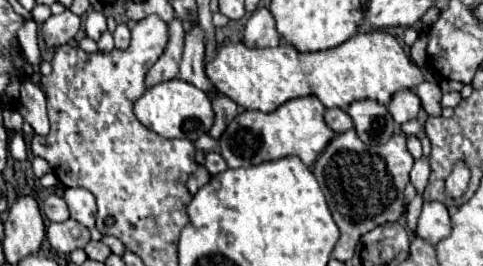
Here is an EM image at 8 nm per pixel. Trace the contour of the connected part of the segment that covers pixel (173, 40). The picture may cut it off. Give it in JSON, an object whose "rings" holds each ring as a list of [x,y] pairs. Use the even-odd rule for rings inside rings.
{"rings":[[[174,17],[170,23],[168,45],[166,45],[162,57],[146,73],[146,87],[154,87],[154,85],[158,85],[162,81],[170,81],[178,75],[182,49],[184,49],[184,29],[182,29],[180,19]]]}

